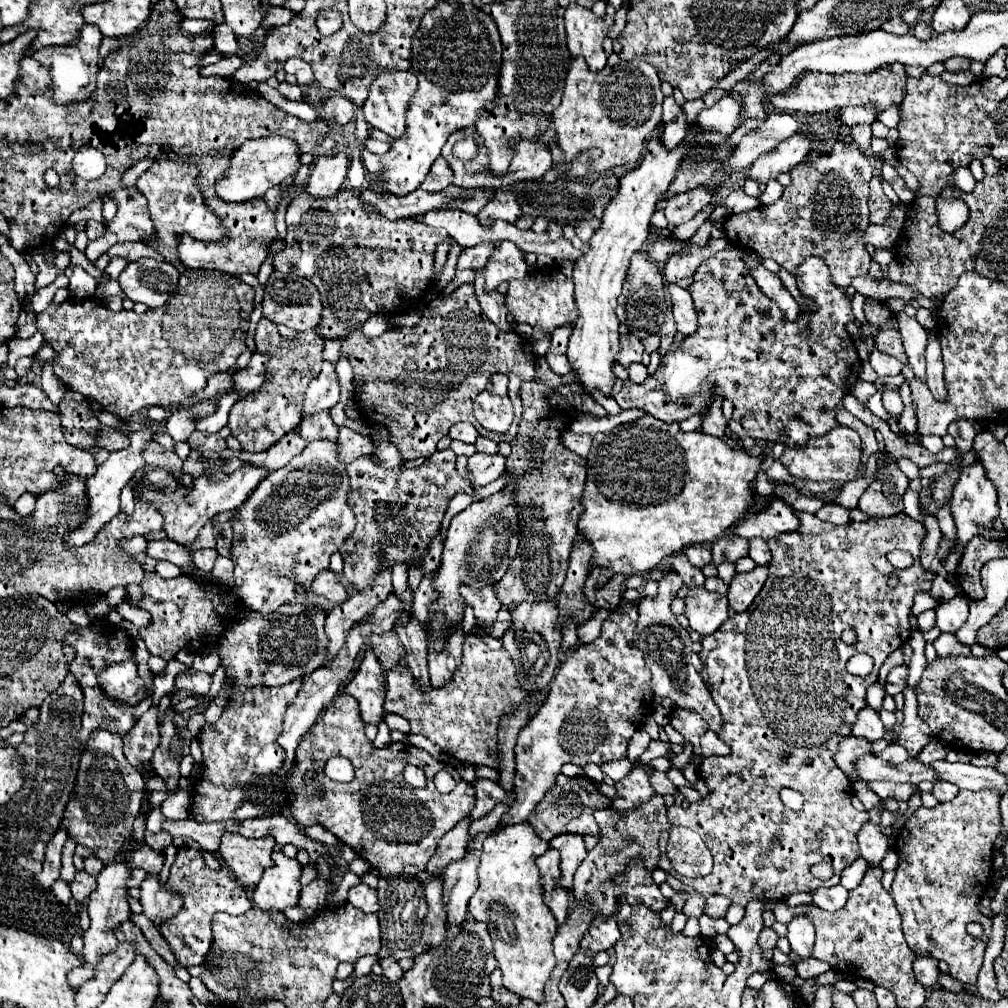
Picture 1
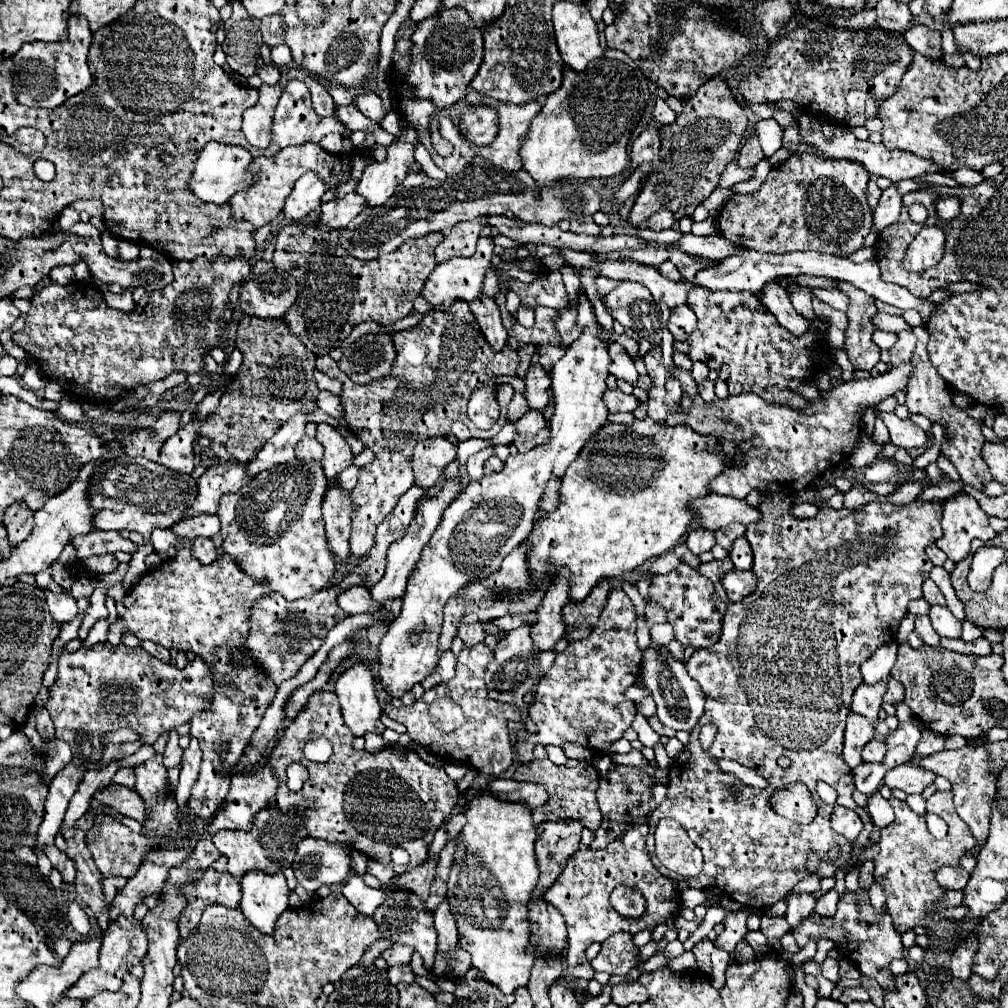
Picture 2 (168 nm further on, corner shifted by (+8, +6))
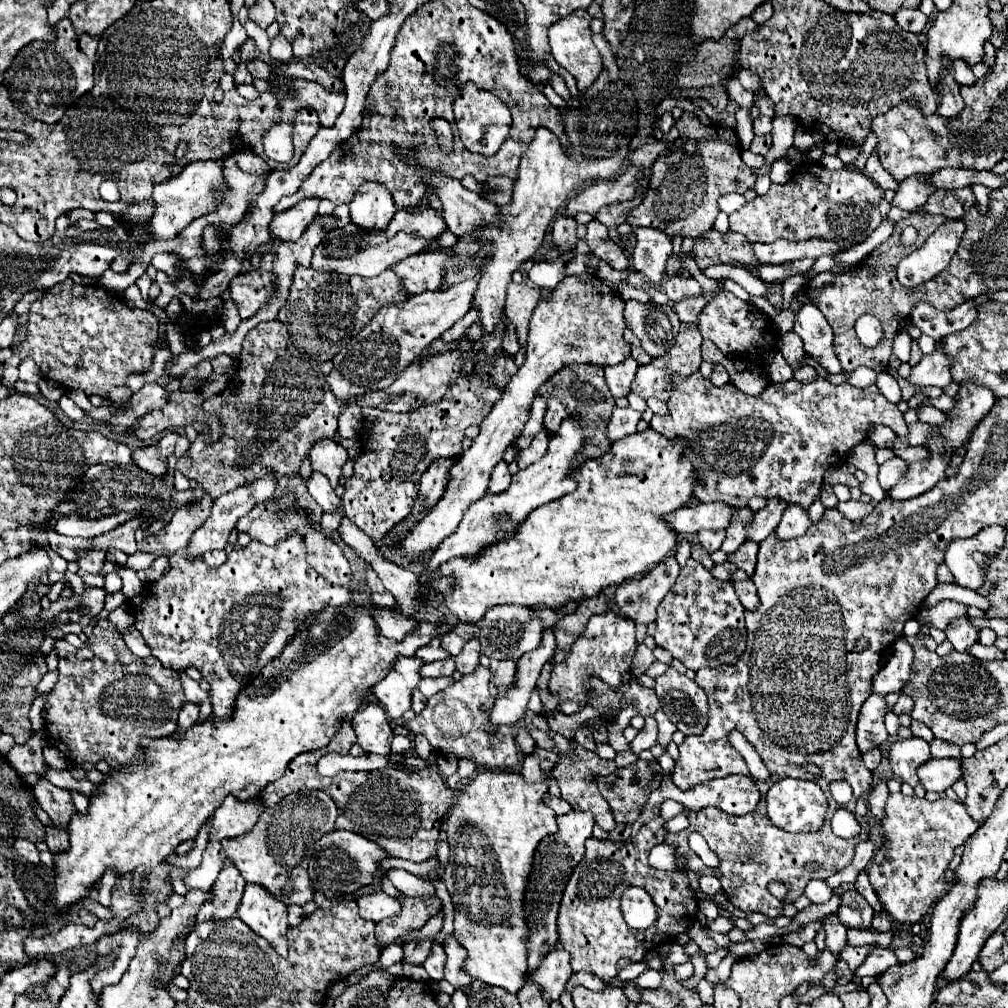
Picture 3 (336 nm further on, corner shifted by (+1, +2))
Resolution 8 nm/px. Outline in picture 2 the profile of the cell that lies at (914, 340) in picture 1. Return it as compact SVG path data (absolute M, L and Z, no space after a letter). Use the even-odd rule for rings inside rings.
M916 326L914 328L914 334L918 336L918 344L916 344L916 350L912 354L912 366L914 366L914 372L912 372L912 378L908 382L908 390L906 390L906 406L912 414L920 414L920 416L926 416L932 424L940 424L944 428L944 442L940 446L940 452L958 468L960 472L960 478L982 490L984 482L992 480L992 476L988 474L988 468L986 468L986 462L980 460L980 444L984 444L984 436L980 432L980 420L974 420L970 418L964 410L956 408L952 404L952 398L946 390L946 384L944 380L940 378L940 374L936 372L936 368L930 364L928 360L928 354L926 354L926 344L928 344L928 330L924 326Z

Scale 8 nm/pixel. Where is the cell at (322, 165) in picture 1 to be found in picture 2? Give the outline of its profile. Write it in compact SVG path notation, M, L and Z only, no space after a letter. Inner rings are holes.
M312 172L304 174L302 178L296 180L294 190L286 198L286 206L282 210L284 218L292 222L304 220L308 214L320 208L320 198L324 192L326 192L324 184L320 182L320 178L316 178L316 174Z

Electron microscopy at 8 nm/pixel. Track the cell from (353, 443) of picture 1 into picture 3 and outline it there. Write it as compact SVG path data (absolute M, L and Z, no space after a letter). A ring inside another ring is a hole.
M319 440L315 442L315 446L311 448L311 468L317 470L317 472L323 472L331 486L337 488L339 486L339 478L341 478L341 470L343 470L343 464L349 460L347 456L347 450L337 444L335 440Z

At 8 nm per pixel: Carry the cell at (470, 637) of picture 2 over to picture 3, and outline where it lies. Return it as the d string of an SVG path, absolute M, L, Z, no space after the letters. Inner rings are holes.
M469 640L465 644L465 648L461 650L461 654L455 658L455 664L457 664L457 672L461 674L471 674L477 664L479 664L479 640Z

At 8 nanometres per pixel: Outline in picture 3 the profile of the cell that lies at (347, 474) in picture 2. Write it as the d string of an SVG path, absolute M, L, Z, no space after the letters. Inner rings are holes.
M335 510L333 514L323 514L323 516L321 516L321 526L323 526L323 530L325 530L325 532L337 530L337 528L339 528L339 522L343 520L343 516L345 516L345 512L339 512L339 510Z

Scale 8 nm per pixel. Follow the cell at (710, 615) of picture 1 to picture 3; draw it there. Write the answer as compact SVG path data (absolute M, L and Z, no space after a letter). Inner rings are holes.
M693 558L681 568L677 582L665 594L657 610L657 646L669 650L673 658L681 660L685 668L699 670L703 666L715 668L731 664L739 654L745 652L745 622L743 604L739 602L733 586L721 582L707 568Z

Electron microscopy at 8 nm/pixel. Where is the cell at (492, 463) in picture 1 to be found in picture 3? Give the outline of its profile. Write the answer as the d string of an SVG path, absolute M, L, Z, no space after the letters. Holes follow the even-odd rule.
M501 460L499 466L495 466L495 470L493 470L493 474L491 474L489 492L495 492L495 494L497 494L497 492L507 490L509 482L511 482L511 474L509 474L509 470L507 470L507 462Z

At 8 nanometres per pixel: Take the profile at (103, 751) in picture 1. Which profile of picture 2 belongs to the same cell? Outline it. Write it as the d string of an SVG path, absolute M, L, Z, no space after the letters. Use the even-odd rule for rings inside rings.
M98 814L94 828L88 832L88 848L94 854L94 862L102 874L102 878L108 878L108 876L132 878L136 874L136 870L140 868L144 856L148 854L150 842L148 842L148 838L128 830L124 824L116 822L114 818L110 818L106 814Z

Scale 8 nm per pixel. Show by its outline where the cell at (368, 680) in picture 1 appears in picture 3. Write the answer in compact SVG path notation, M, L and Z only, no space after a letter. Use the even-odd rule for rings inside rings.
M367 702L363 710L357 710L351 724L355 728L357 742L365 752L383 756L391 752L393 730L389 726L385 710L377 702Z

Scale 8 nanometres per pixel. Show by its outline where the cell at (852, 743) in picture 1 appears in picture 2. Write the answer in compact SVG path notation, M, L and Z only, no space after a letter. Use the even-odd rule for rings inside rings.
M850 714L846 720L846 740L844 740L844 762L848 762L850 768L856 768L862 758L862 748L874 740L874 726L858 714Z

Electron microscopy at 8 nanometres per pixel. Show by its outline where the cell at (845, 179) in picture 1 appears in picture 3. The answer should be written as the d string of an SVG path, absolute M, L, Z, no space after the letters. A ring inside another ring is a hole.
M811 162L797 168L785 184L771 184L769 192L747 202L743 208L729 216L731 230L743 234L749 242L775 242L793 240L805 242L807 238L835 238L839 246L855 246L881 224L879 200L883 190L861 170L841 168L827 170Z

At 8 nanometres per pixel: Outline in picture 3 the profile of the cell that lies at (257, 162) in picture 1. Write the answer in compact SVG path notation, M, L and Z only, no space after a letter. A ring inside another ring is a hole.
M195 160L183 168L183 172L175 178L169 178L155 186L153 200L155 200L155 214L151 222L143 228L141 224L131 228L131 234L137 242L147 242L153 238L167 240L175 238L183 228L187 228L195 218L211 214L219 208L219 202L227 196L229 186L223 178L223 160Z

